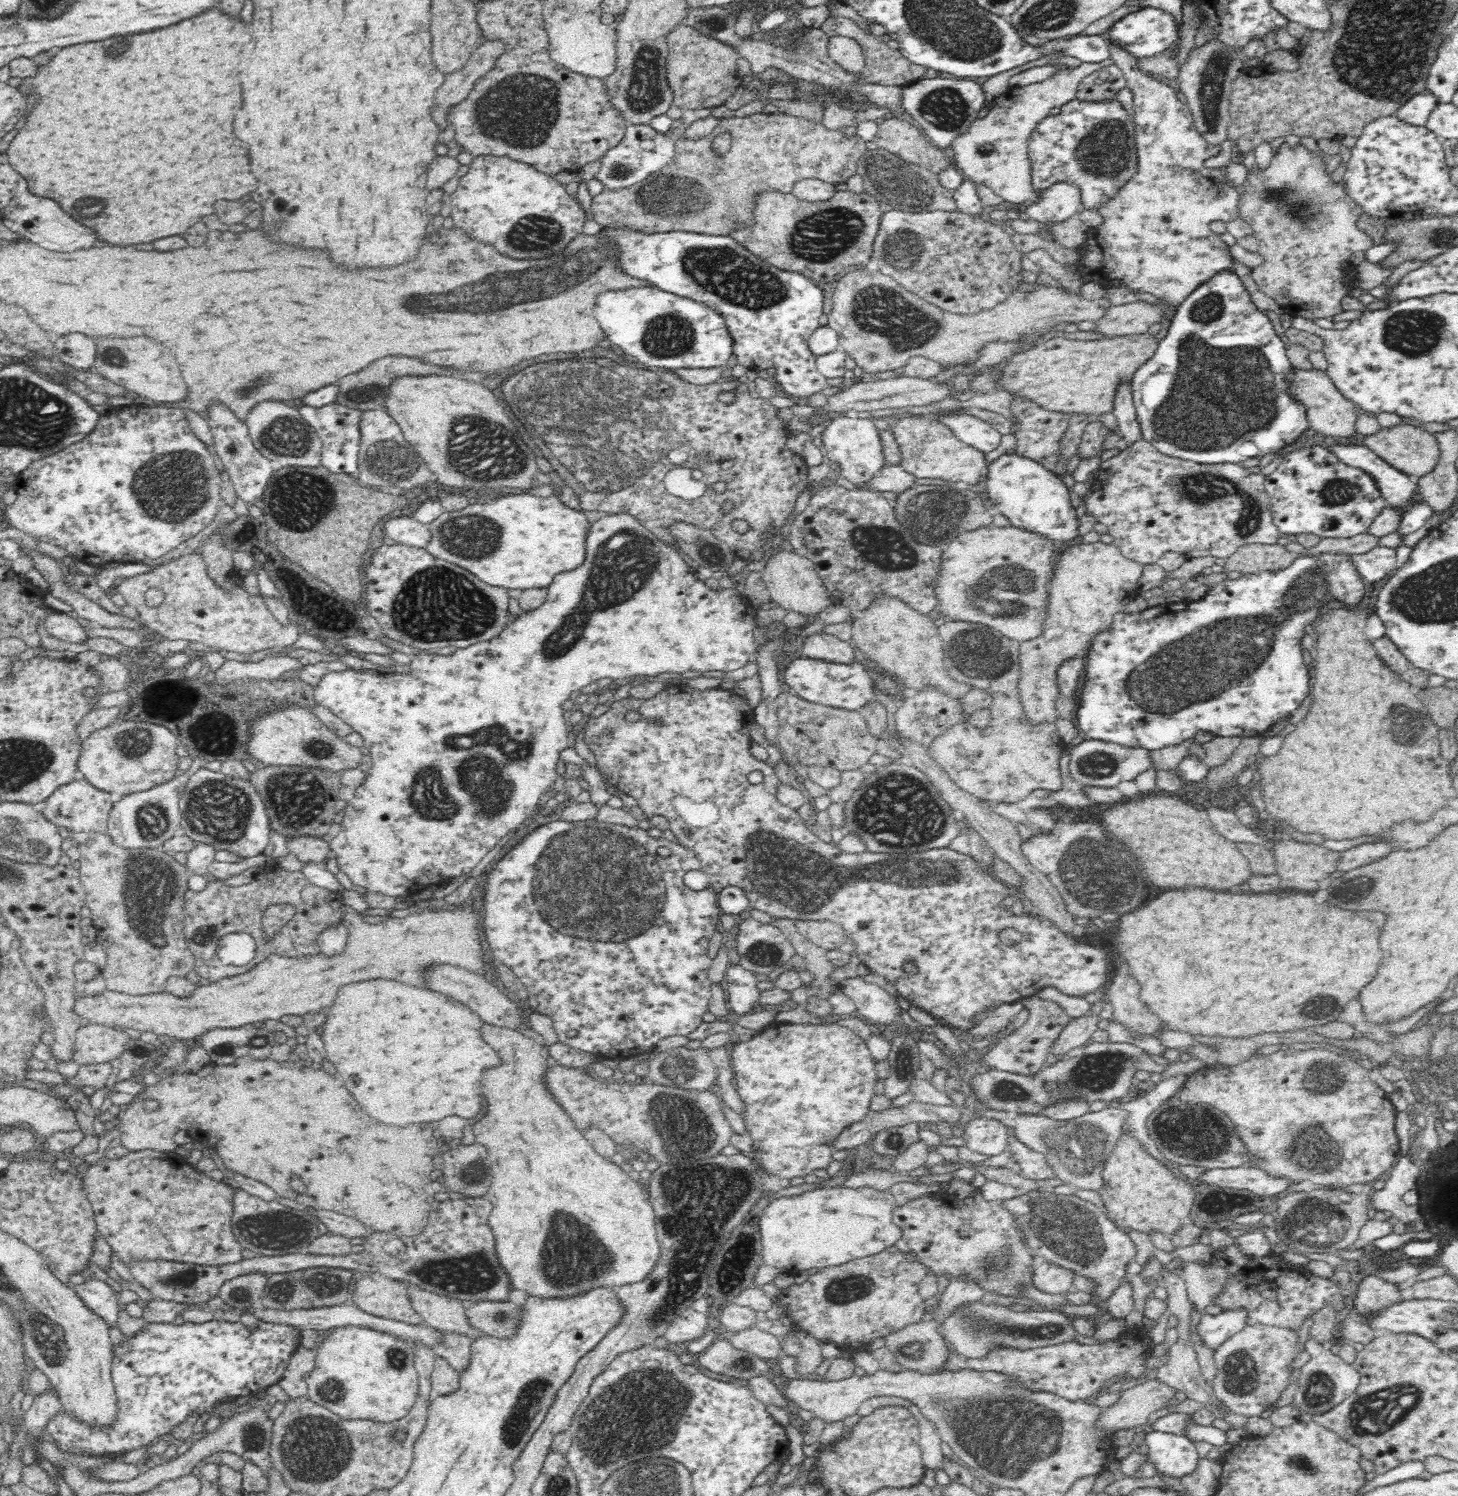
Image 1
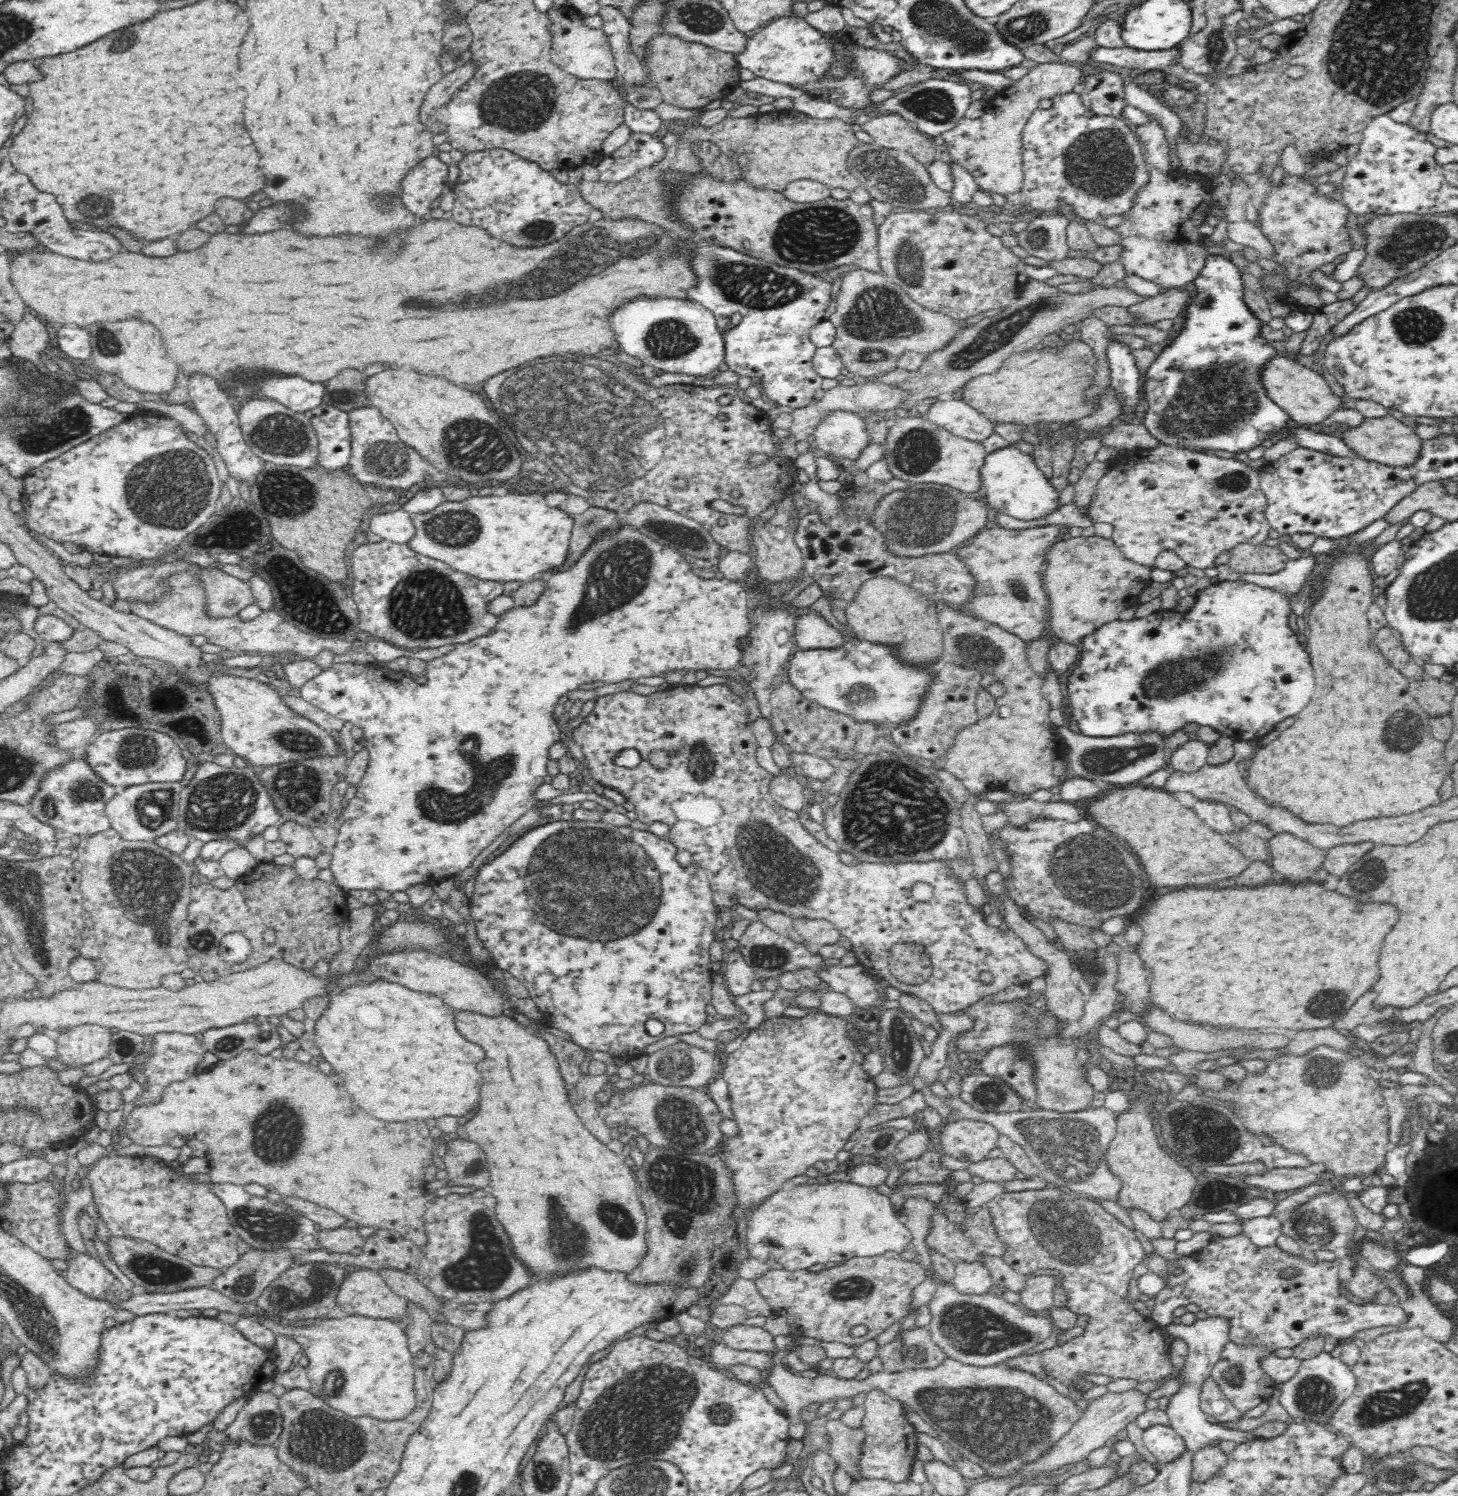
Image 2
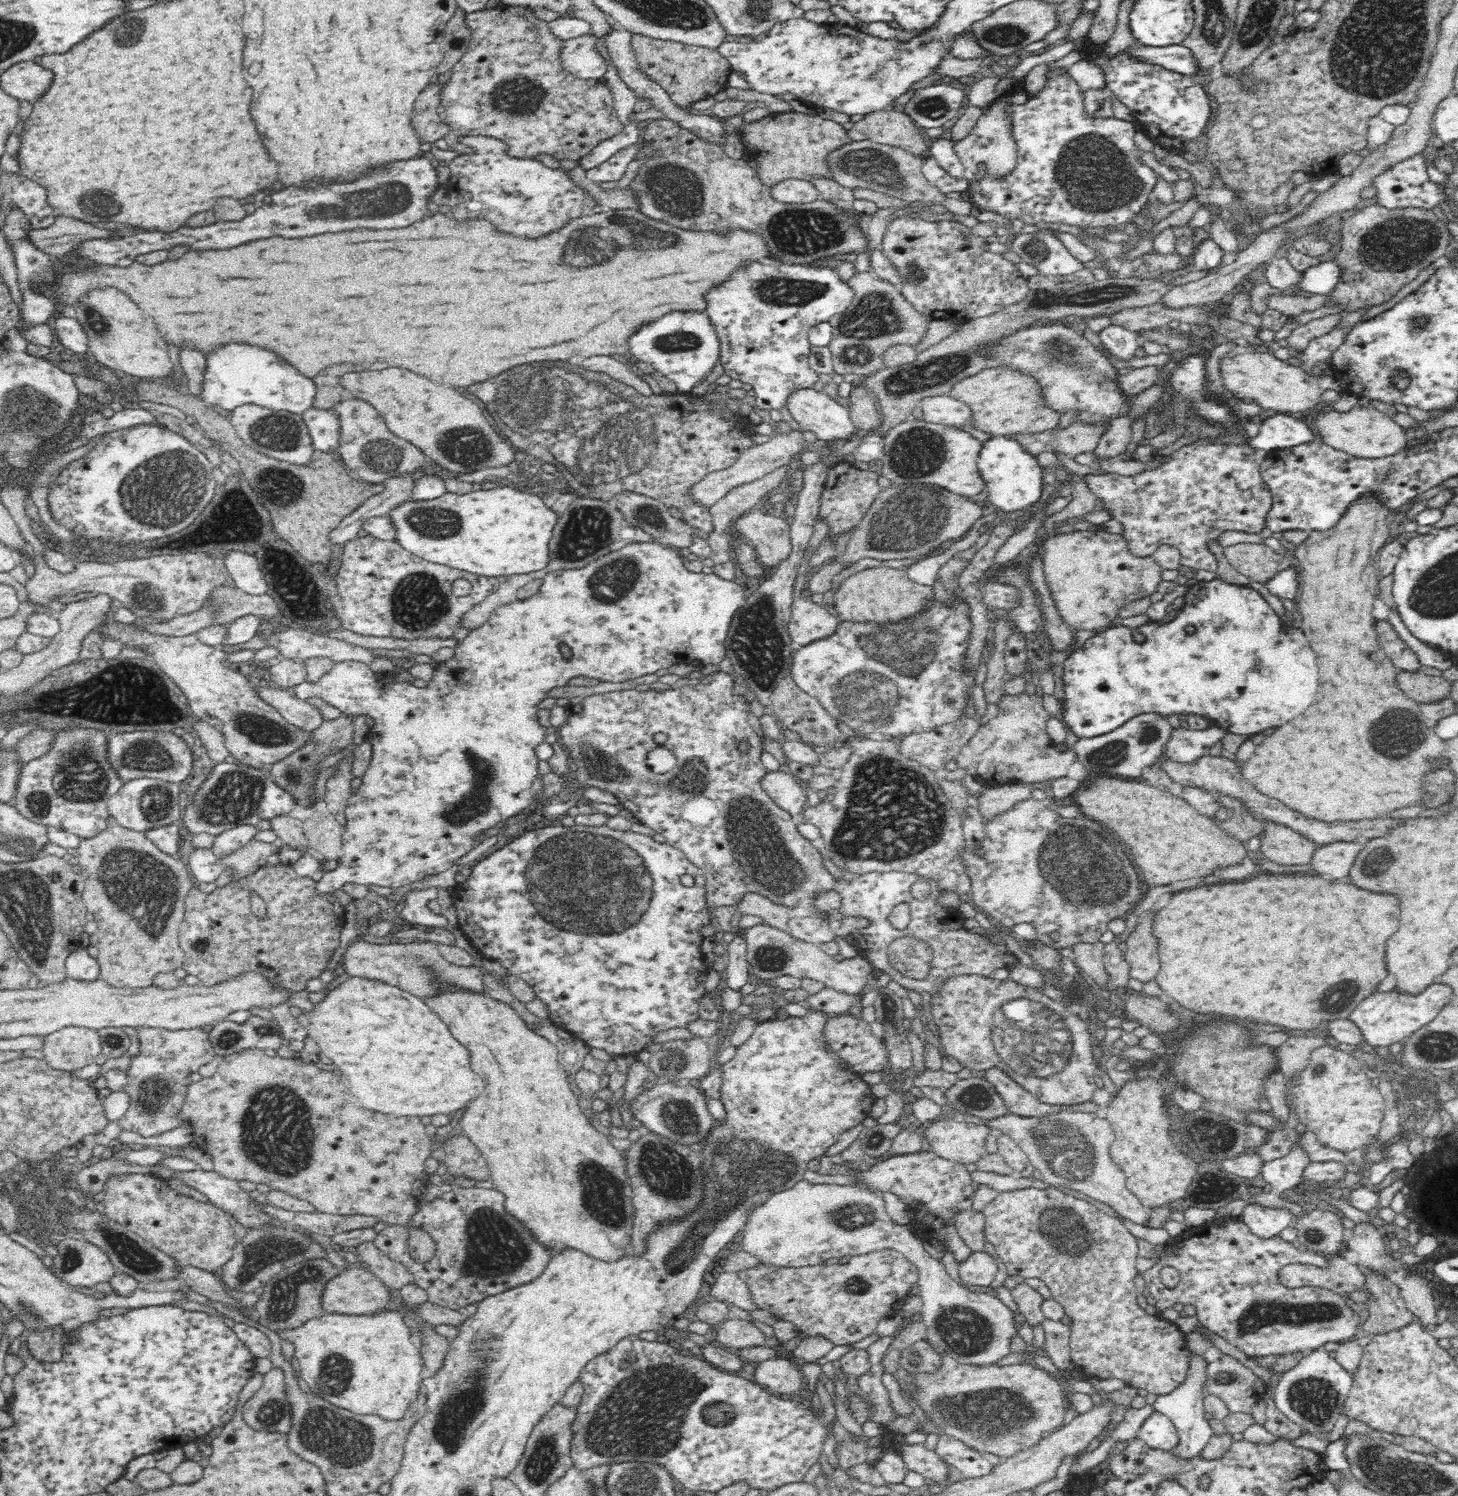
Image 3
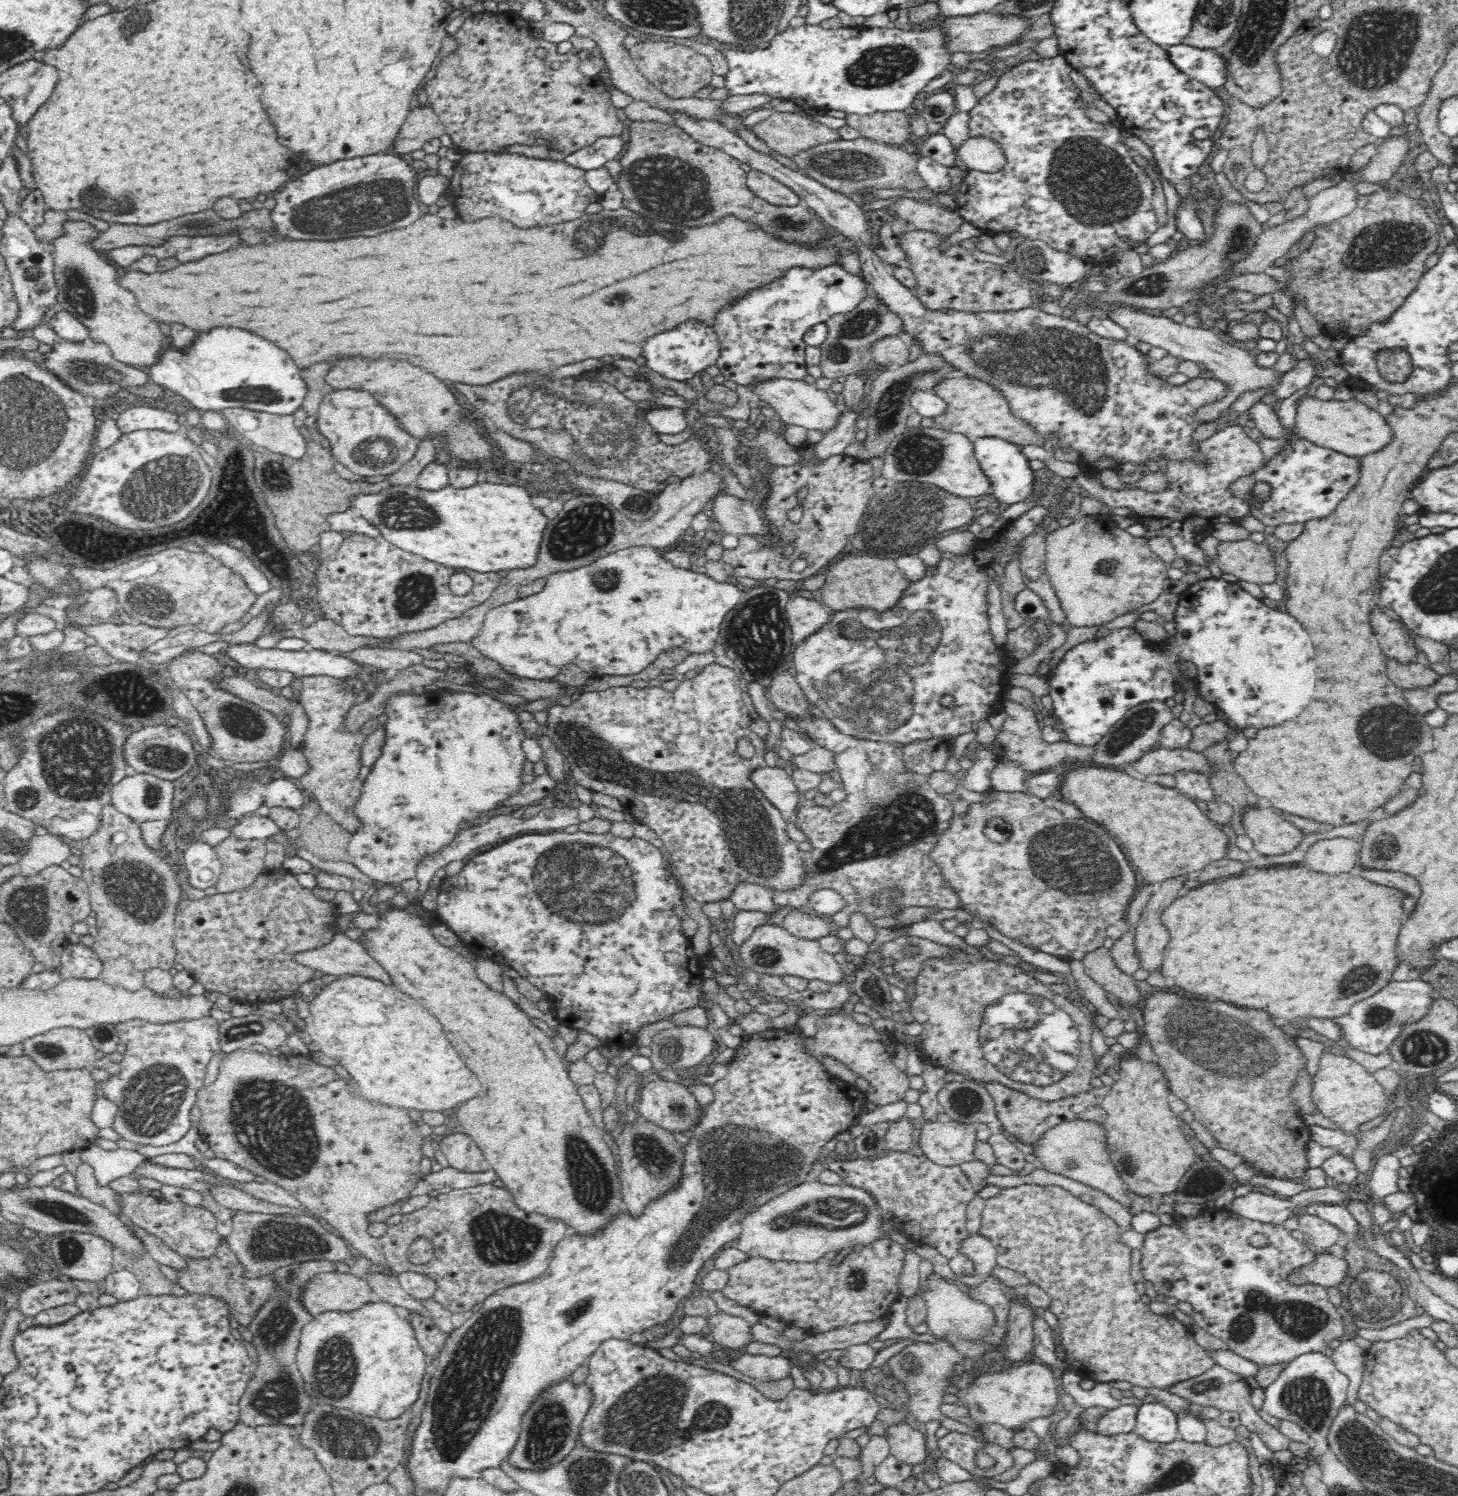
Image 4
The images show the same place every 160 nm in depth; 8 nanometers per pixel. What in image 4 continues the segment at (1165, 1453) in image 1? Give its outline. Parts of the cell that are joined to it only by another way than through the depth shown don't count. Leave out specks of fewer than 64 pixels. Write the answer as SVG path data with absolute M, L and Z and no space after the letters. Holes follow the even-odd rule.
M1141 1404L1135 1433L1148 1442L1170 1444L1179 1439L1176 1415L1160 1404Z

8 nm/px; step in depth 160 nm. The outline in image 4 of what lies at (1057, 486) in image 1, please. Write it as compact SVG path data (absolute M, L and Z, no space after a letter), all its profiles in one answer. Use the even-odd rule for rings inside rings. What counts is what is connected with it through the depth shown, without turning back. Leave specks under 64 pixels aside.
M988 436L973 440L975 457L980 468L989 480L990 492L993 494L993 502L1014 505L1032 496L1034 486L1034 470L1030 468L1030 462L1024 454L1022 447L1013 444L1012 441L1003 440L1001 437Z

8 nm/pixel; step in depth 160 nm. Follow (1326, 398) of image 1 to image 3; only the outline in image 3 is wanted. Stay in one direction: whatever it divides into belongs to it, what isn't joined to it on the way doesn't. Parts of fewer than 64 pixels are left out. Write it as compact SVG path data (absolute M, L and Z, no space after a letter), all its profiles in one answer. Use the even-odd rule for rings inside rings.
M1256 350L1232 357L1224 357L1223 365L1224 389L1236 397L1246 400L1256 400L1263 408L1274 410L1275 414L1296 416L1315 412L1322 404L1322 393L1326 389L1340 391L1341 383L1331 376L1317 378L1298 365L1292 366L1280 360L1268 350Z

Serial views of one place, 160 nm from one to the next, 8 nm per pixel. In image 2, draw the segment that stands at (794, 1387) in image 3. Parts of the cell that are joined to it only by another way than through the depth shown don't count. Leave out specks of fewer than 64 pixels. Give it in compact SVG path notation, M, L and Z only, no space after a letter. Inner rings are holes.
M947 1358L937 1368L926 1369L903 1369L901 1372L886 1372L880 1370L870 1374L864 1380L858 1378L840 1379L827 1374L819 1374L816 1378L805 1378L794 1372L785 1364L774 1364L770 1370L767 1382L774 1389L774 1392L785 1403L784 1413L788 1416L788 1435L791 1439L801 1440L805 1434L805 1426L800 1419L800 1412L810 1404L826 1404L826 1402L840 1402L854 1398L858 1394L868 1395L872 1392L882 1392L892 1398L896 1403L904 1404L918 1413L918 1416L925 1420L934 1432L938 1432L939 1440L948 1442L958 1457L978 1464L984 1469L988 1478L1014 1477L1022 1473L1027 1465L1034 1464L1046 1452L1053 1448L1054 1444L1072 1428L1072 1424L1082 1417L1083 1413L1078 1411L1074 1400L1062 1394L1058 1394L1052 1385L1049 1385L1043 1378L1030 1375L1026 1372L1008 1369L1002 1365L988 1367L976 1367L970 1364L963 1364Z

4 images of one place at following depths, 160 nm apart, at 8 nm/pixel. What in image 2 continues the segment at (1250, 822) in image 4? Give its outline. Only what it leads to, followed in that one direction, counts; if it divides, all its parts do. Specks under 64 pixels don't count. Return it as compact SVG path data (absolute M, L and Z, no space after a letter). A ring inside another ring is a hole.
M1275 834L1266 840L1269 865L1275 875L1290 882L1306 882L1323 868L1327 852L1292 834Z

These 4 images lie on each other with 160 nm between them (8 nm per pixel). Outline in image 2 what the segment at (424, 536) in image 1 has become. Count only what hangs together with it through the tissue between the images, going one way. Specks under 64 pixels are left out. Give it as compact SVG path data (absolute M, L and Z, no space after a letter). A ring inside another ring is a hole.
M402 509L372 517L367 527L383 539L398 544L409 543L416 536L413 516Z

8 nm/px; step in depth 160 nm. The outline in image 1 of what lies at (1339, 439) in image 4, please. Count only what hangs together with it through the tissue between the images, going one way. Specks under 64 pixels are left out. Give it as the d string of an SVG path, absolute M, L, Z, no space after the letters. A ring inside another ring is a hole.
M1402 423L1390 428L1381 428L1377 434L1364 436L1364 446L1414 479L1432 474L1436 464L1440 462L1441 449L1435 434L1414 425Z

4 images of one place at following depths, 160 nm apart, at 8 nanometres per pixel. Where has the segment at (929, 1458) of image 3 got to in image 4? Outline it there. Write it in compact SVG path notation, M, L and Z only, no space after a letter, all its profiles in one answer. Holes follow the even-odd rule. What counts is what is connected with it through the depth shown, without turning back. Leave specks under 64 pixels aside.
M900 1423L888 1427L885 1437L890 1454L899 1462L914 1467L928 1462L928 1450L924 1435L909 1424Z

